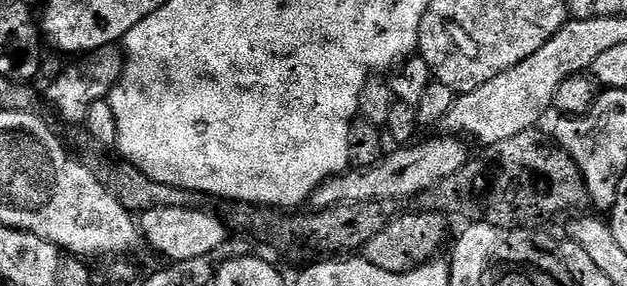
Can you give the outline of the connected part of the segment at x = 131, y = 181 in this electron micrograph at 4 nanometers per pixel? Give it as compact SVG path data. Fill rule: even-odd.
M83 128L73 130L76 131L72 134L70 146L75 157L79 158L81 164L92 173L94 180L98 180L98 184L102 184L102 188L106 188L106 192L110 192L110 196L114 196L114 200L118 200L118 204L122 204L132 211L133 215L139 216L150 212L150 208L194 208L199 210L205 205L205 195L199 194L197 190L162 184L158 180L146 176L146 172L139 170L127 158L113 152L107 146L98 144L98 140L94 140L94 136L90 136L88 130Z

